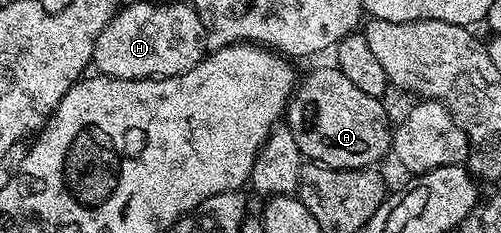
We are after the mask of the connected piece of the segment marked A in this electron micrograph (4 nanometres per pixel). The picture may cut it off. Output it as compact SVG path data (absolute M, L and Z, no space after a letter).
M336 67L314 69L303 81L301 78L297 82L294 96L286 107L284 121L307 162L327 165L333 169L364 169L377 166L377 161L385 153L387 156L392 149L392 120L382 104L379 98L364 95L364 91L360 91L360 87L351 83Z

